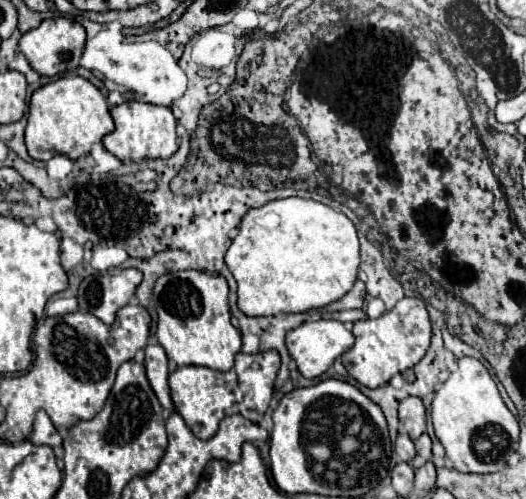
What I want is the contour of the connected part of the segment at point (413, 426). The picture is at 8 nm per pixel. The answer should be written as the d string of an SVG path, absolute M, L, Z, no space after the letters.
M408 396L400 402L400 422L412 440L426 430L426 410L420 398Z

